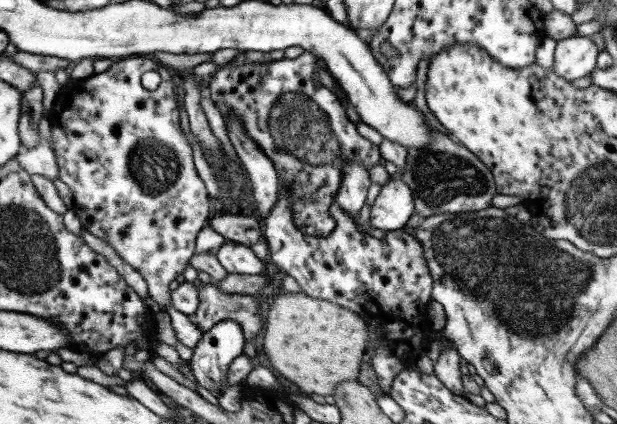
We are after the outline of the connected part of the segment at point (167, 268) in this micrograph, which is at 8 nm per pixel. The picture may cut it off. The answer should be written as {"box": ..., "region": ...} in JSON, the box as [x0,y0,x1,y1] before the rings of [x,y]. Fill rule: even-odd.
{"box":[47,55,210,312],"region":[[[144,55],[121,58],[108,70],[93,76],[84,81],[68,80],[47,116],[59,178],[72,191],[73,209],[83,229],[106,241],[132,265],[146,280],[149,295],[159,303],[160,311],[166,312],[172,306],[168,285],[181,278],[188,267],[195,254],[196,235],[208,225],[210,217],[210,197],[196,172],[192,146],[180,128],[178,77]],[[150,70],[157,71],[162,78],[156,91],[148,91],[141,85],[142,74]]]}

